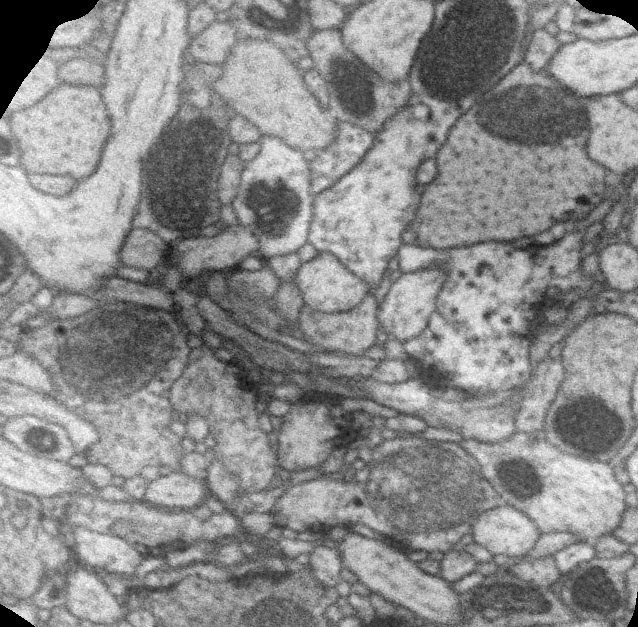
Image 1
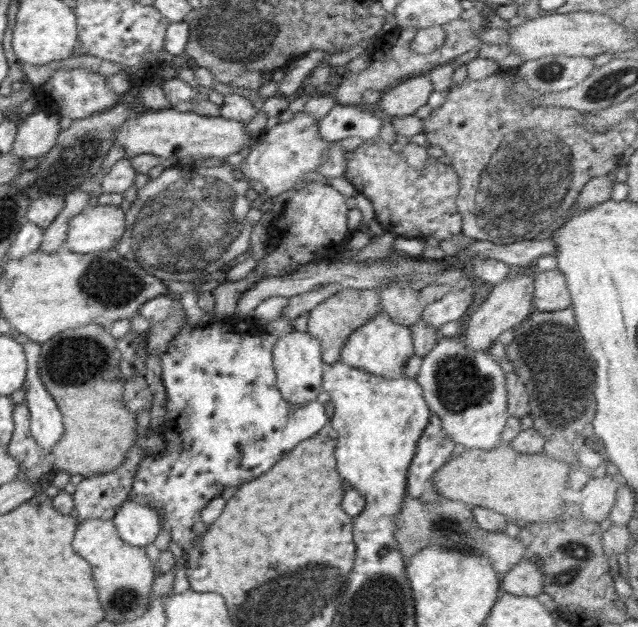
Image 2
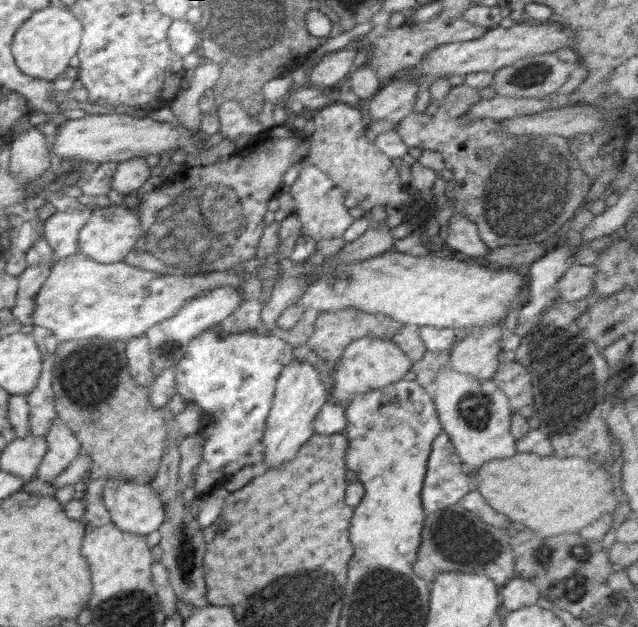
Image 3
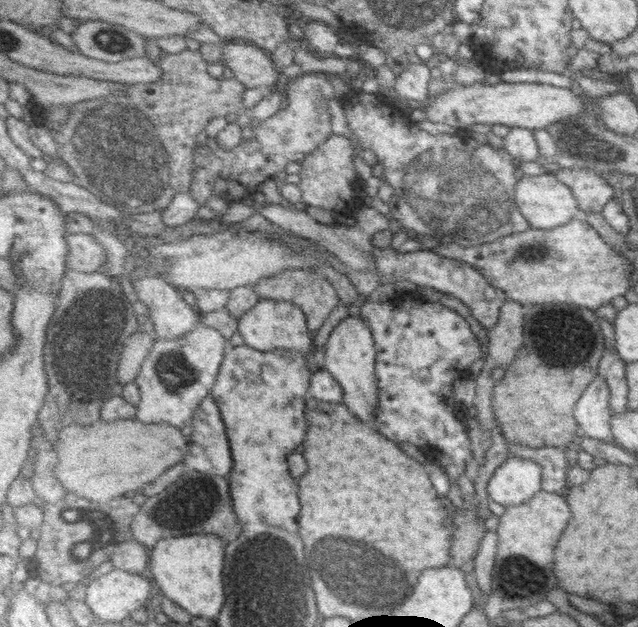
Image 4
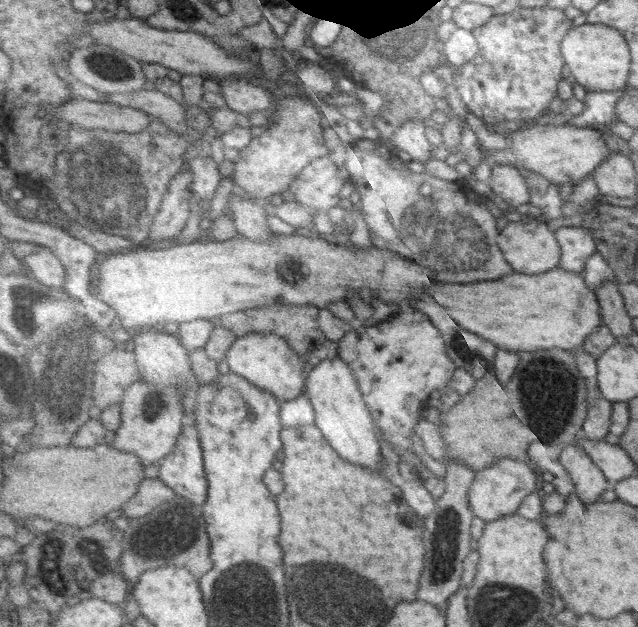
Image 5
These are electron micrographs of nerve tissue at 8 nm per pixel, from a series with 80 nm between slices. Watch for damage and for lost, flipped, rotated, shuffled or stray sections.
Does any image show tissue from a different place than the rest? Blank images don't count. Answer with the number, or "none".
none

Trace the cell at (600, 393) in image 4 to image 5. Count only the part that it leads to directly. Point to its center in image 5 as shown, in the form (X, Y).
(588, 482)

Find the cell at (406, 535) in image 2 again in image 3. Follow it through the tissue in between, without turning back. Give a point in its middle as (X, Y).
(454, 541)

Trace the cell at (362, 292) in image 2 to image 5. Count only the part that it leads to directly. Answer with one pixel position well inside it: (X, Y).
(297, 325)

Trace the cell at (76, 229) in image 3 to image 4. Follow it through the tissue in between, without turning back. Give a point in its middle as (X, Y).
(592, 191)

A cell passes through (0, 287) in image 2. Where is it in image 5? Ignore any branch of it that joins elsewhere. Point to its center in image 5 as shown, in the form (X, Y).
(528, 312)

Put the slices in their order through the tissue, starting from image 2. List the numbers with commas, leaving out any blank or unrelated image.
2, 1, 4, 3, 5

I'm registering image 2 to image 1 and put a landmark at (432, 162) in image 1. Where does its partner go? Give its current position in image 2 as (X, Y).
(351, 511)

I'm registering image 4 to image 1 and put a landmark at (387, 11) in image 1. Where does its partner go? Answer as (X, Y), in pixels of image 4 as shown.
(181, 585)

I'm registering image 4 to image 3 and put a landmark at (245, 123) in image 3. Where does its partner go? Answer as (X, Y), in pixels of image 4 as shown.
(404, 91)

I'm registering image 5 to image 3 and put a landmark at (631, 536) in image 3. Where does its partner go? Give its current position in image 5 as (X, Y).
(0, 526)

